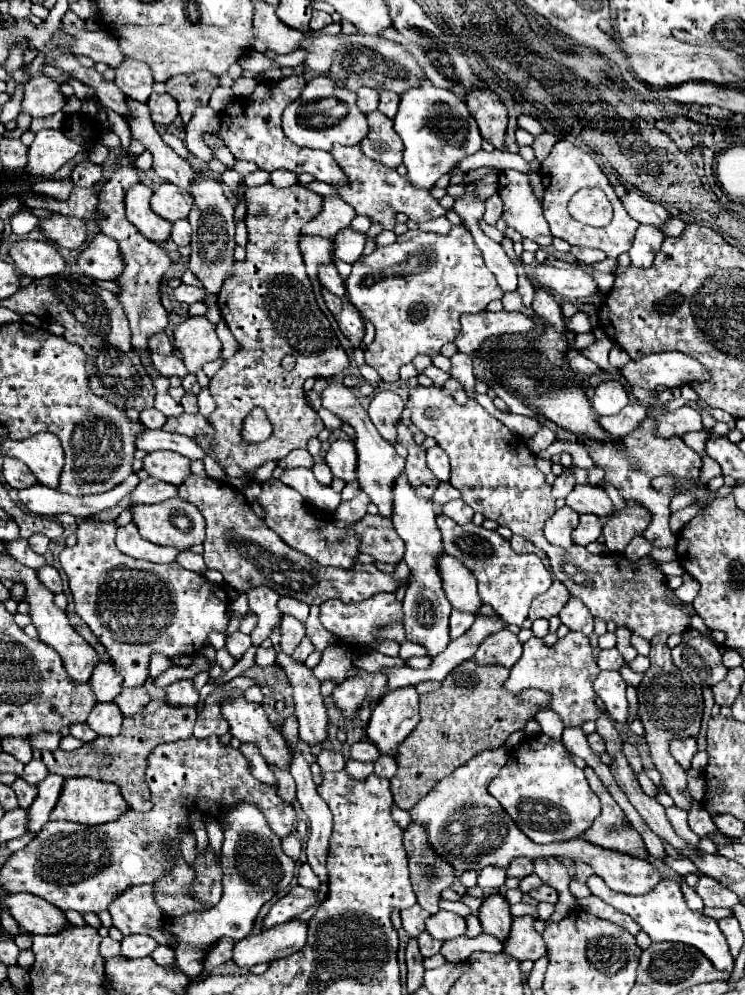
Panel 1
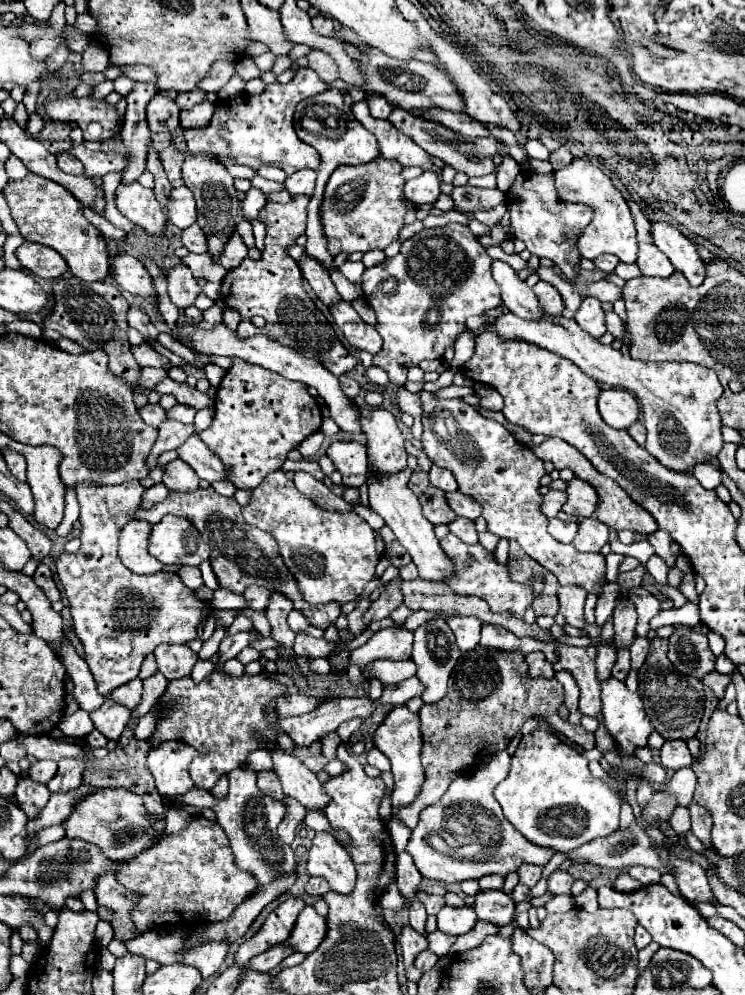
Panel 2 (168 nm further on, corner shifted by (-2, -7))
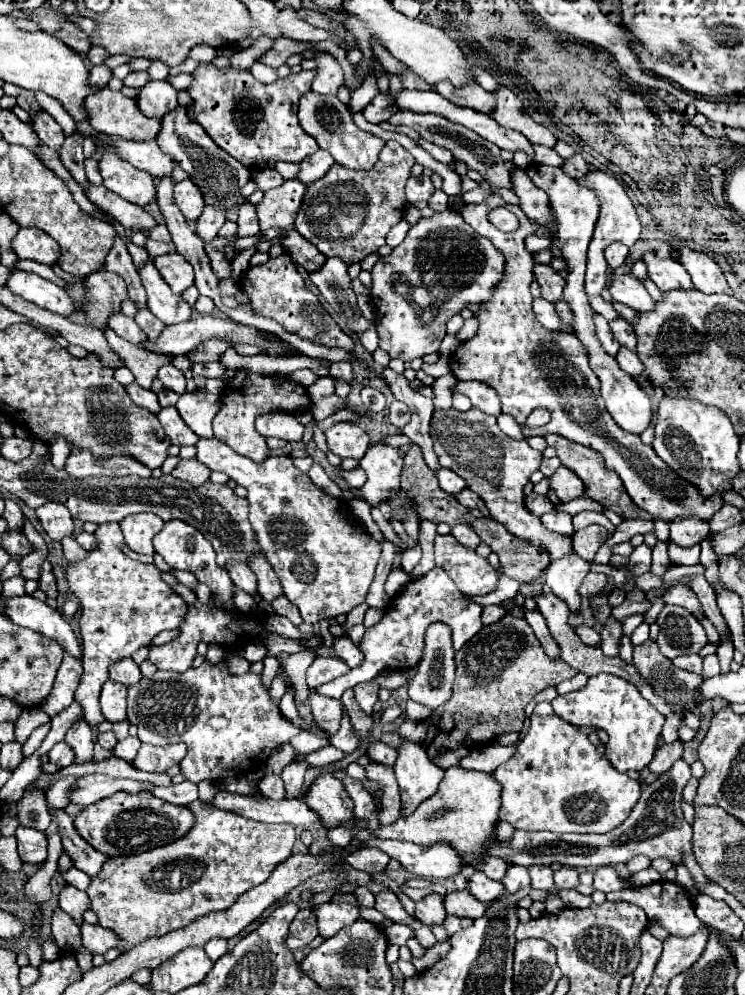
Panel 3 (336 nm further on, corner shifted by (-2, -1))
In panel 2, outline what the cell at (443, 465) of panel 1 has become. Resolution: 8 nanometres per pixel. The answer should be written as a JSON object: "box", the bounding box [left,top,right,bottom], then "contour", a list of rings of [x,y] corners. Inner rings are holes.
{"box":[429,466,457,492],"contour":[[[433,466],[431,472],[429,472],[429,478],[431,478],[431,484],[443,492],[453,492],[457,490],[457,482],[455,482],[455,476],[451,476],[451,472],[447,472],[447,468],[439,468],[439,466]]]}

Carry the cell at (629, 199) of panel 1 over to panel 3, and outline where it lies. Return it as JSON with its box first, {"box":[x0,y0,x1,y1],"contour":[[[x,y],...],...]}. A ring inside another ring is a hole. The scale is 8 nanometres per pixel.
{"box":[677,248,729,294],"contour":[[[689,248],[677,250],[677,256],[685,270],[691,274],[693,284],[697,290],[705,294],[729,294],[729,284],[723,276],[719,264],[705,252],[695,252]]]}

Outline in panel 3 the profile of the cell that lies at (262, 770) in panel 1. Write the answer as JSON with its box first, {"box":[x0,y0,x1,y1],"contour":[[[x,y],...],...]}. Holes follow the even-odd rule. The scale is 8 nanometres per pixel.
{"box":[259,776,285,800],"contour":[[[263,776],[259,780],[259,788],[261,788],[261,794],[271,798],[271,800],[283,800],[285,798],[285,786],[283,786],[281,776]]]}

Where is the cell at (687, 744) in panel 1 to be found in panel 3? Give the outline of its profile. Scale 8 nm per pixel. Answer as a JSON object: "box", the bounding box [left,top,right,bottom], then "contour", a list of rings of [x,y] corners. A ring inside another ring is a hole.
{"box":[647,742,683,776],"contour":[[[673,742],[673,744],[663,744],[657,752],[655,758],[651,760],[651,766],[647,766],[647,770],[653,776],[661,776],[665,770],[671,768],[671,764],[683,756],[683,744],[681,742]]]}

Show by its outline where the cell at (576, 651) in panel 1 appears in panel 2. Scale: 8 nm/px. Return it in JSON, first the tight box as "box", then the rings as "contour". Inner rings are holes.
{"box":[525,652,555,678],"contour":[[[529,652],[525,656],[525,662],[529,666],[529,676],[531,678],[555,678],[553,666],[545,660],[543,652]]]}

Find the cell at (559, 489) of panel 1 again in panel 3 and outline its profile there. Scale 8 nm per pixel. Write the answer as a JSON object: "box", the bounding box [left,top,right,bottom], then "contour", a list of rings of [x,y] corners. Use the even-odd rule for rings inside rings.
{"box":[525,494,553,516],"contour":[[[525,494],[525,506],[527,510],[531,510],[531,514],[535,516],[543,516],[545,512],[553,510],[553,502],[547,496],[539,496],[539,494]]]}

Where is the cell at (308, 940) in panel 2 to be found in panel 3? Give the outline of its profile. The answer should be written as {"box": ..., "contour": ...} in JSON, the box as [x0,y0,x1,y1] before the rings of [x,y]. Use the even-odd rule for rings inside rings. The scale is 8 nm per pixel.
{"box":[315,902,359,938],"contour":[[[327,902],[315,908],[319,934],[325,938],[335,936],[341,928],[349,926],[359,918],[359,908],[349,902]]]}

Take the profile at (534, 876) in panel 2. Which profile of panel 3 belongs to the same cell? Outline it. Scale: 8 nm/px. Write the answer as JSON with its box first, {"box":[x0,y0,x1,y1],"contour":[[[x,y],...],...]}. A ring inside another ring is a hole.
{"box":[531,866,553,890],"contour":[[[531,866],[531,886],[539,890],[549,890],[553,886],[553,870],[551,866]]]}

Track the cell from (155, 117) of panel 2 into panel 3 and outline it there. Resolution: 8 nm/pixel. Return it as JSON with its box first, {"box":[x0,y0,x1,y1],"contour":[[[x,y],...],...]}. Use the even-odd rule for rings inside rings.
{"box":[137,80,177,118],"contour":[[[149,80],[137,94],[137,106],[149,118],[163,118],[177,106],[177,90],[167,80]]]}

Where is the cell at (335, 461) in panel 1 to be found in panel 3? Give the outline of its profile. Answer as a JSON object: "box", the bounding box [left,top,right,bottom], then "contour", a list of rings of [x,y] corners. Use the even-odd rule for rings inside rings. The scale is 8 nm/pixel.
{"box":[325,422,369,460],"contour":[[[337,422],[329,430],[325,430],[327,446],[339,458],[355,458],[361,460],[369,448],[369,436],[355,424]]]}

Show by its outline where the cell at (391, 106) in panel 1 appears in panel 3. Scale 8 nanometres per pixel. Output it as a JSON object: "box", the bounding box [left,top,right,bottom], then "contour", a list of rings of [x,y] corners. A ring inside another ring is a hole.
{"box":[389,110,511,190],"contour":[[[399,110],[391,120],[389,124],[393,126],[409,126],[413,128],[421,138],[437,144],[437,146],[443,146],[447,150],[453,152],[453,156],[457,160],[463,160],[467,162],[467,166],[471,170],[477,170],[483,180],[491,186],[491,190],[499,190],[499,188],[511,188],[511,172],[505,168],[501,156],[499,156],[499,148],[491,142],[487,142],[485,138],[479,138],[479,134],[475,134],[473,130],[467,130],[465,126],[459,126],[443,116],[437,116],[437,114],[411,114],[411,110]]]}

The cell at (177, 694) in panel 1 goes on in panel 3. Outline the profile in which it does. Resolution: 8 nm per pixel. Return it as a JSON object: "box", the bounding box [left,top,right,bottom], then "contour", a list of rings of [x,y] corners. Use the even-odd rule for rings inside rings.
{"box":[114,736,141,763],"contour":[[[128,736],[125,740],[118,742],[114,748],[114,756],[131,763],[141,746],[138,737]]]}

